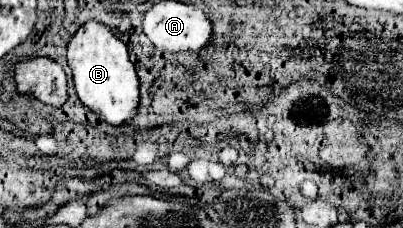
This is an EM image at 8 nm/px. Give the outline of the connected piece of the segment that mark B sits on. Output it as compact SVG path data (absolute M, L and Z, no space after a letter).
M89 21L71 39L67 47L67 63L73 73L75 91L81 103L99 115L101 121L119 127L137 115L139 105L139 77L129 59L129 51L109 27Z

